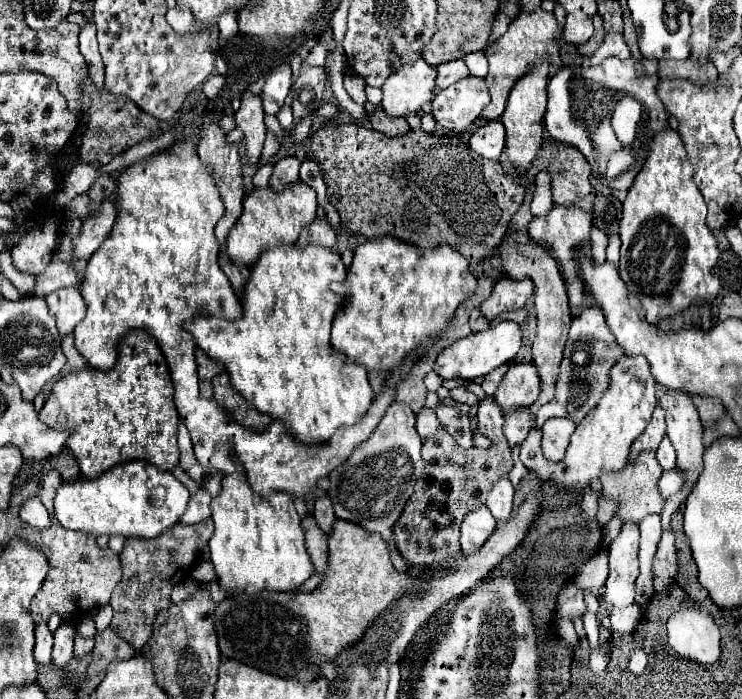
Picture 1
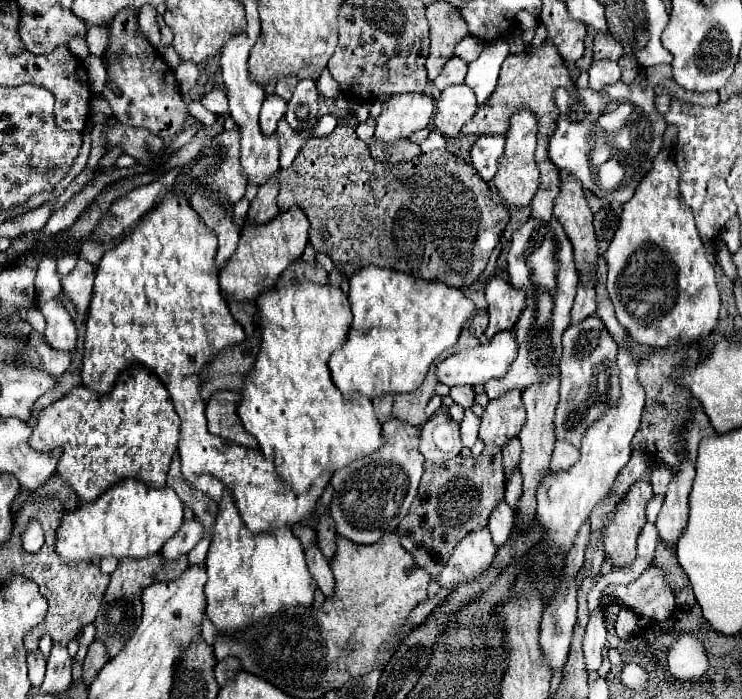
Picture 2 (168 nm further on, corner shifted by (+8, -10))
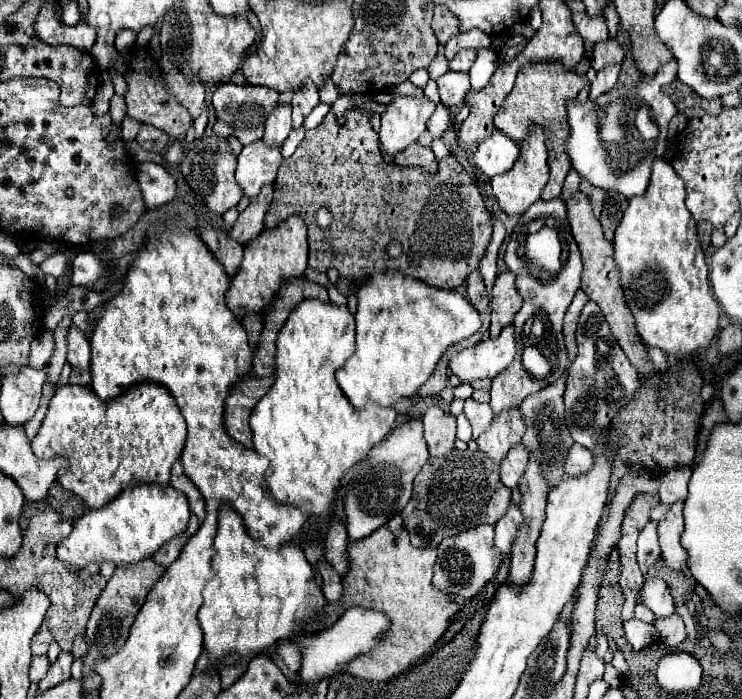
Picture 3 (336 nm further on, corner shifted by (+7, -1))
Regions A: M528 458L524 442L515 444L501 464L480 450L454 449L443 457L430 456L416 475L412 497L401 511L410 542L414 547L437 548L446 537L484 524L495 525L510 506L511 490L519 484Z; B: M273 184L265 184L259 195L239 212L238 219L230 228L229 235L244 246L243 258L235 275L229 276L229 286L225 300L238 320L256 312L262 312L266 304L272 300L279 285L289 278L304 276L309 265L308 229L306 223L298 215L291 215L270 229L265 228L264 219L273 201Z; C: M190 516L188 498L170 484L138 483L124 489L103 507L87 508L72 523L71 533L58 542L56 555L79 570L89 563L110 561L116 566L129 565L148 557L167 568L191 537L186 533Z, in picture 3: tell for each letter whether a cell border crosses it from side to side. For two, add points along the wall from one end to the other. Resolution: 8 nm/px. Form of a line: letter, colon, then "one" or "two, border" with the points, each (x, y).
A: two, border (500, 464), (499, 480), (511, 489)
B: two, border (265, 228), (254, 237), (243, 245)
C: two, border (185, 531), (183, 530), (176, 534), (153, 556)

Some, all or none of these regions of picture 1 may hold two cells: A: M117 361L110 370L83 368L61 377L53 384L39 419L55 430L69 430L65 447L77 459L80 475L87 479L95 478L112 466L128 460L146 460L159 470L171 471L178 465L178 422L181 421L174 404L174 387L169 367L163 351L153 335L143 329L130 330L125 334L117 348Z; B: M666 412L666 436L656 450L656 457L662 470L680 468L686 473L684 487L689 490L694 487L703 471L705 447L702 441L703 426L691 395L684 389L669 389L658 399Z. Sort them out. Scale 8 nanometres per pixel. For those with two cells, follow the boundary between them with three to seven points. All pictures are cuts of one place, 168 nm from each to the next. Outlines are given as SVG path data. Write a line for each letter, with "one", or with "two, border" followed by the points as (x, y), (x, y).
A: one
B: two, border (666, 434), (675, 451), (676, 466)

